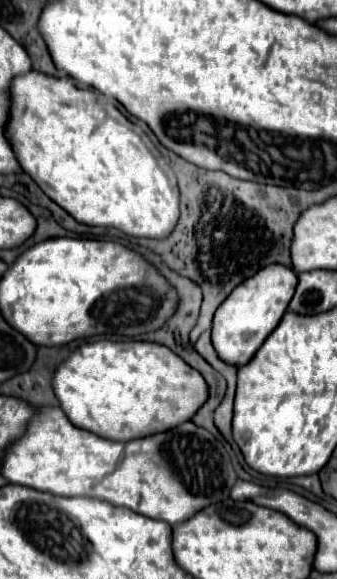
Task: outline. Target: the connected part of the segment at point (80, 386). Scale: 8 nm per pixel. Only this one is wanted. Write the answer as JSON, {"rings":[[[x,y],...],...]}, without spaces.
{"rings":[[[93,341],[77,347],[55,371],[53,389],[61,403],[63,413],[79,429],[87,429],[99,437],[111,441],[143,439],[167,429],[175,429],[179,423],[191,421],[191,417],[205,405],[209,387],[203,375],[187,365],[169,347],[149,341]]]}

